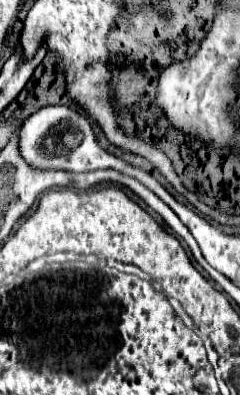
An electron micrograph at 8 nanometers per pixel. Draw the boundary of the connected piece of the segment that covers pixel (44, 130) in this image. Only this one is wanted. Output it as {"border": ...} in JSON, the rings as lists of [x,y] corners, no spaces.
{"border":[[[67,104],[45,106],[25,122],[27,124],[23,124],[21,134],[19,134],[19,148],[21,148],[23,158],[29,164],[33,164],[37,168],[55,168],[75,173],[97,170],[97,168],[115,168],[123,174],[137,178],[147,188],[151,188],[155,194],[161,194],[161,196],[169,194],[153,174],[145,172],[143,168],[131,166],[125,160],[117,158],[115,154],[103,150],[101,144],[97,142],[97,136],[95,136],[89,119],[75,106],[67,106]]]}

